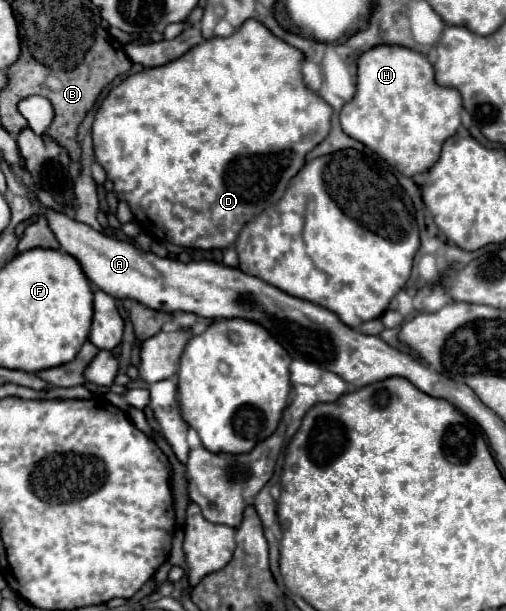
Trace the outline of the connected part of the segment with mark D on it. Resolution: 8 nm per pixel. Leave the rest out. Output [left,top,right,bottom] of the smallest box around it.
[92,20,332,250]

